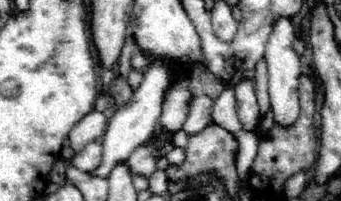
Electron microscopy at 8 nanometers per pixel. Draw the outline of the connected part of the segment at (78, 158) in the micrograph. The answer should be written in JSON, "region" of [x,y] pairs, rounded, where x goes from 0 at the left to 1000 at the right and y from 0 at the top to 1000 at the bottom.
{"region":[[[276,697],[264,716],[246,726],[240,756],[229,756],[211,796],[211,816],[235,846],[252,846],[252,856],[270,856],[293,826],[299,806],[299,706],[293,697]]]}

